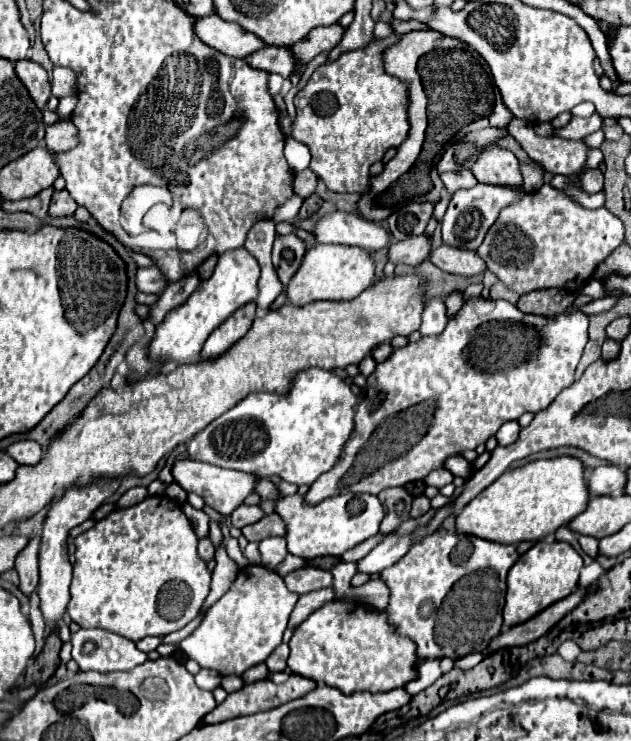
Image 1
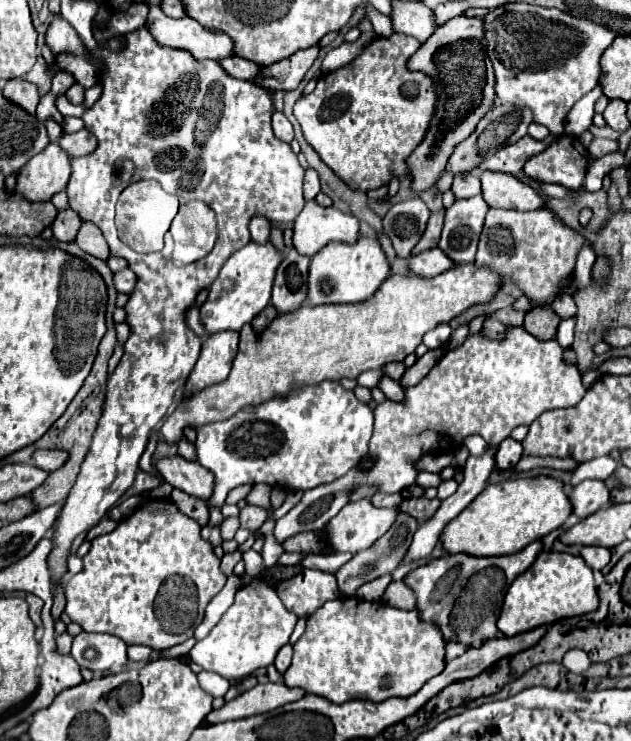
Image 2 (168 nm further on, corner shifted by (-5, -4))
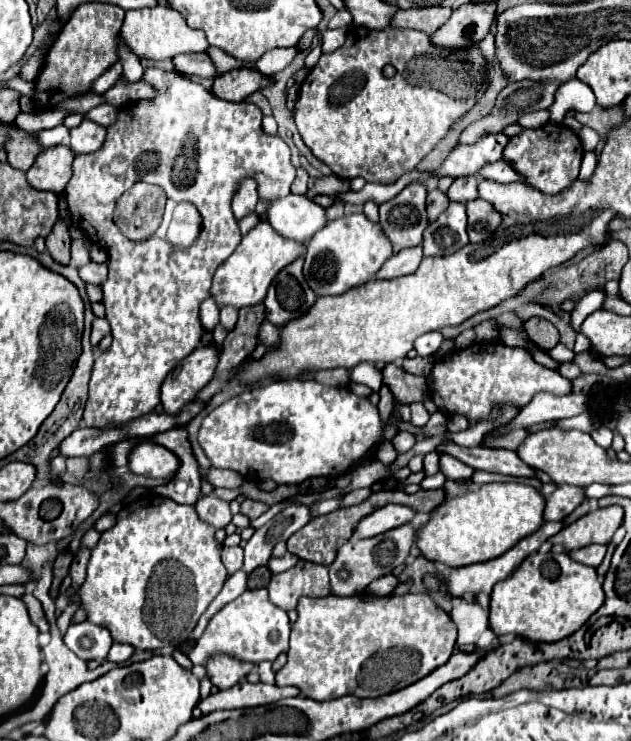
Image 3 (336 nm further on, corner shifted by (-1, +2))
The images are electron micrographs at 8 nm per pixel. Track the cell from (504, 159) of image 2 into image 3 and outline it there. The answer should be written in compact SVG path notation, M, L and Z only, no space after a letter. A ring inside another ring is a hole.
M489 134L471 146L455 146L445 162L427 178L443 178L443 176L473 176L483 166L501 160L501 152L509 144L509 136L505 134Z

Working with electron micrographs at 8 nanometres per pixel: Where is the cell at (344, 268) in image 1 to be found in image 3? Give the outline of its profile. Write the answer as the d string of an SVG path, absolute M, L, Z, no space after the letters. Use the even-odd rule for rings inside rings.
M351 214L331 220L309 240L303 274L317 296L345 294L347 290L373 280L391 254L391 242L383 234L381 226L369 222L365 214Z

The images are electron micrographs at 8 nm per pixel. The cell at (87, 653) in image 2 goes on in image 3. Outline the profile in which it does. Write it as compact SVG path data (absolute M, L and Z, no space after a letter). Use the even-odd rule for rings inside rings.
M81 622L81 624L71 624L67 634L65 634L65 646L73 650L81 660L97 660L105 662L107 654L111 650L113 638L107 628L91 624L91 622Z

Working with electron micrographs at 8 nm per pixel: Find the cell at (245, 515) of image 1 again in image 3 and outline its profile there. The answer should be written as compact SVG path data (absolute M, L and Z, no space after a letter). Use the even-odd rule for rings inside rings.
M245 500L245 502L241 502L241 512L247 516L247 518L251 518L251 520L255 520L255 518L259 518L263 512L267 512L269 510L269 506L267 504L263 504L263 502L257 502L257 500Z

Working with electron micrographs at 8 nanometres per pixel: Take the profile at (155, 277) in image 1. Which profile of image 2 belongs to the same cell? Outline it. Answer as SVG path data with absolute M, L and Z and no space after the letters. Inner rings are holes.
M129 268L119 270L119 272L113 274L113 286L115 286L117 292L129 294L129 292L133 290L133 284L135 284L135 282L137 282L137 280L135 280L135 276L133 276L133 272L131 272Z

